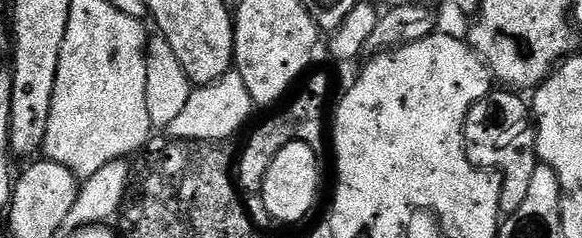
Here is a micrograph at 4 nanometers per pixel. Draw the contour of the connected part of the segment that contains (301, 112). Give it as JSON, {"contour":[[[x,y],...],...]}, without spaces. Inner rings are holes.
{"contour":[[[318,72],[315,76],[307,75],[301,85],[302,93],[287,106],[283,112],[266,120],[250,136],[246,149],[240,152],[236,160],[236,184],[243,193],[261,193],[264,178],[268,174],[268,166],[272,166],[272,158],[284,150],[292,142],[299,140],[319,154],[328,148],[328,112],[326,116],[326,99],[330,96],[330,76],[326,72]]]}

